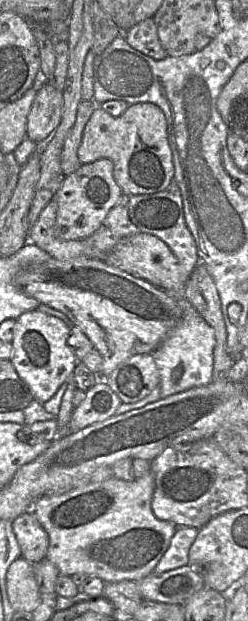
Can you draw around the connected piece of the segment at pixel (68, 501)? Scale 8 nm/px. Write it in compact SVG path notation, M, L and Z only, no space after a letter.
M148 471L135 481L113 477L90 482L62 494L39 498L31 511L49 536L46 559L58 568L60 574L71 576L84 573L98 576L104 582L138 581L151 574L178 528L172 522L158 519L153 513L151 503L154 490L155 479L153 473Z

